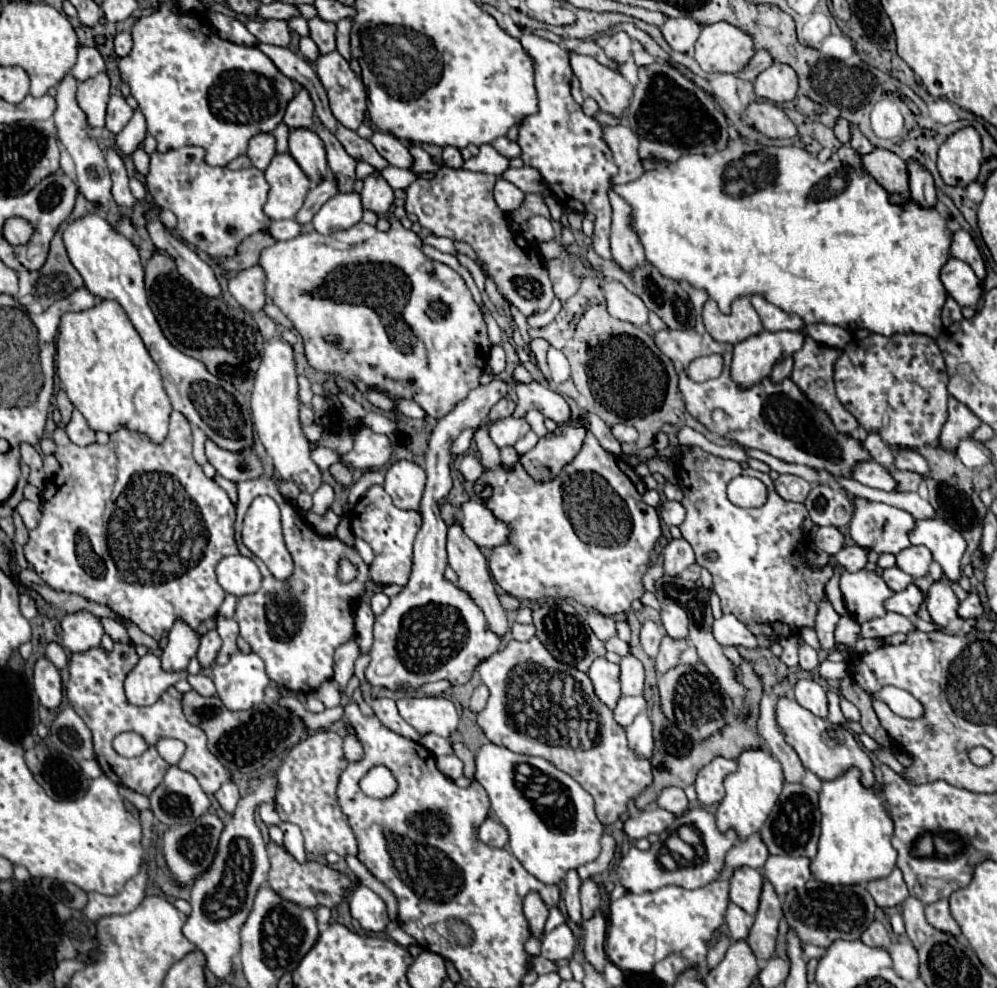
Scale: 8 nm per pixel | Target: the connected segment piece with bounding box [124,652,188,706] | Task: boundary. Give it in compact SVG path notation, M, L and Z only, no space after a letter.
M148 652L146 656L140 658L136 668L126 676L126 682L124 682L126 698L130 704L150 706L160 698L160 694L168 686L174 686L178 680L184 680L184 678L188 678L186 670L164 672L160 656L156 656L154 652Z

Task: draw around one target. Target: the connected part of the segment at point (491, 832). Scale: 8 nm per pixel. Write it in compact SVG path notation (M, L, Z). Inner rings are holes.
M486 818L484 824L480 826L478 830L478 838L488 844L488 846L494 846L494 848L506 848L508 846L508 830L494 818Z

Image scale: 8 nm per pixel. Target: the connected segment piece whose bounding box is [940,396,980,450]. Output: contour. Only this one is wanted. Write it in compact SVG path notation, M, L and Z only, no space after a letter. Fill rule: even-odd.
M954 396L948 402L948 420L940 434L940 444L948 450L956 450L960 438L970 436L980 426L980 418Z

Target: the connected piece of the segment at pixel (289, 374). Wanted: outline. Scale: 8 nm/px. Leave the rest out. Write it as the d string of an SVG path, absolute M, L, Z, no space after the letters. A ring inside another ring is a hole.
M274 336L268 340L260 368L256 372L256 382L250 398L252 422L258 432L260 442L274 460L274 468L284 480L292 480L302 492L314 494L322 484L322 474L314 460L310 458L310 442L302 432L300 424L300 402L298 402L298 372L294 360L294 348Z

